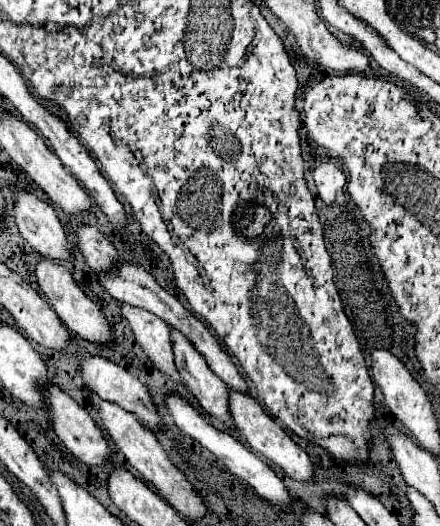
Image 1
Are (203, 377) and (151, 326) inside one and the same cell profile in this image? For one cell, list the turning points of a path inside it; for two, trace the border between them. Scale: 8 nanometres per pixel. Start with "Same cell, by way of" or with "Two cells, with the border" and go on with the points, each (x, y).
Two cells, with the border (170, 327), (173, 358), (177, 372), (180, 374), (180, 377), (182, 378), (181, 382)

